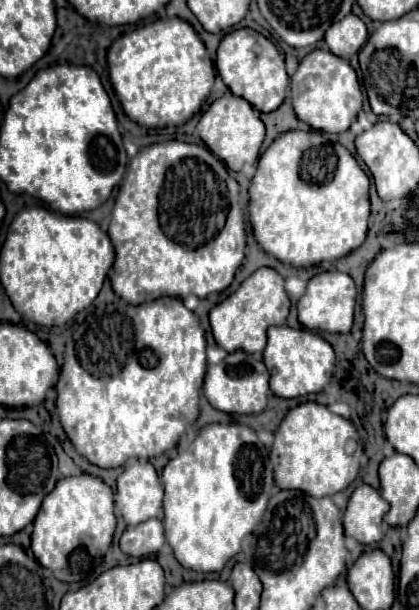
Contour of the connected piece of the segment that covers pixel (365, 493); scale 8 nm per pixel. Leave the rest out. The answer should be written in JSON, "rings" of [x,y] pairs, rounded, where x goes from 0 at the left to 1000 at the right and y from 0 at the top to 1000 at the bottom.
{"rings":[[[854,797],[821,839],[821,872],[859,892],[893,892],[916,879],[912,849],[926,839],[926,823],[888,797]]]}

